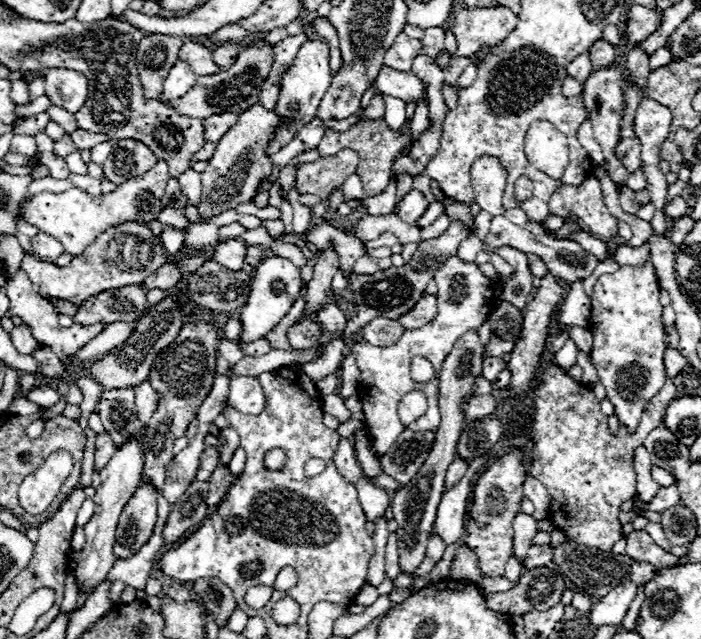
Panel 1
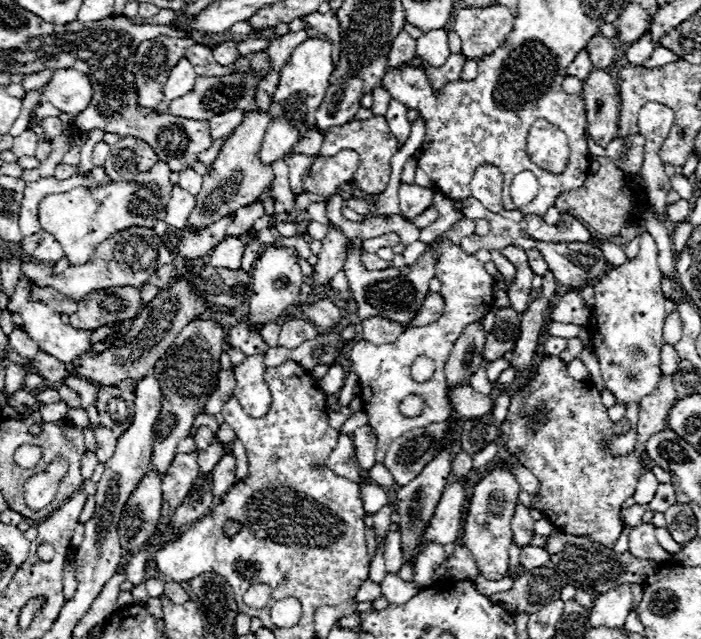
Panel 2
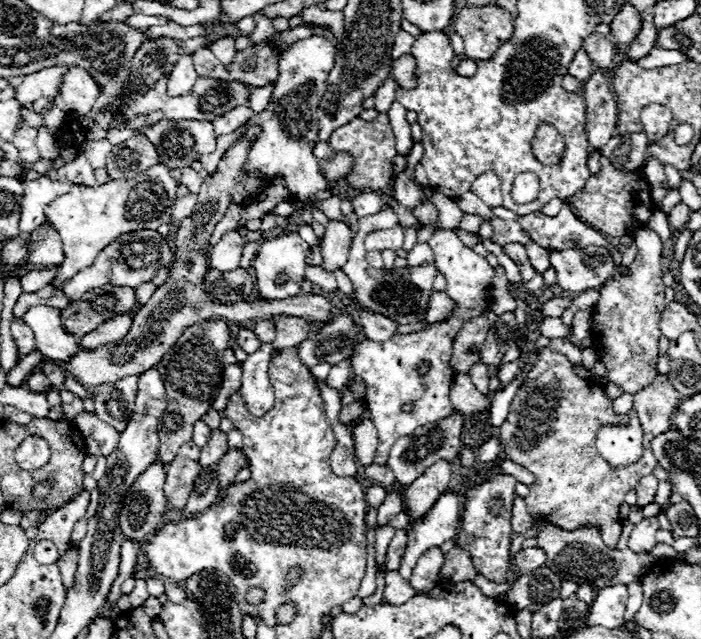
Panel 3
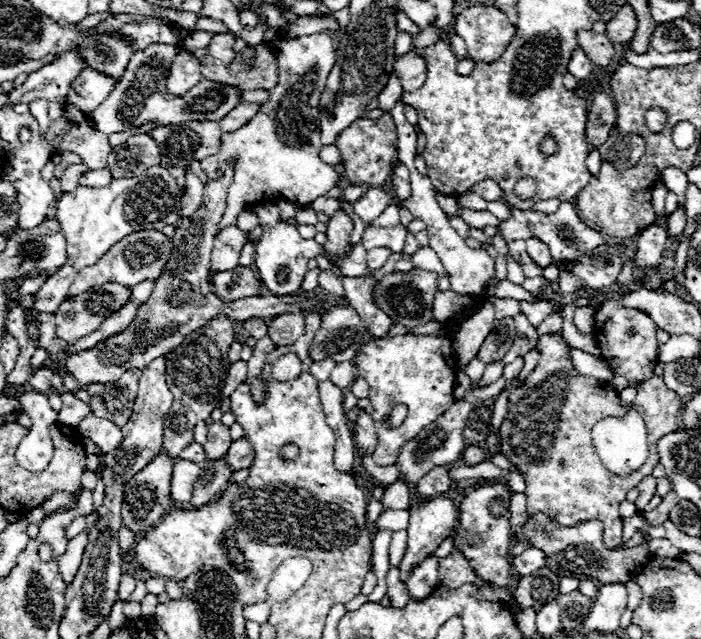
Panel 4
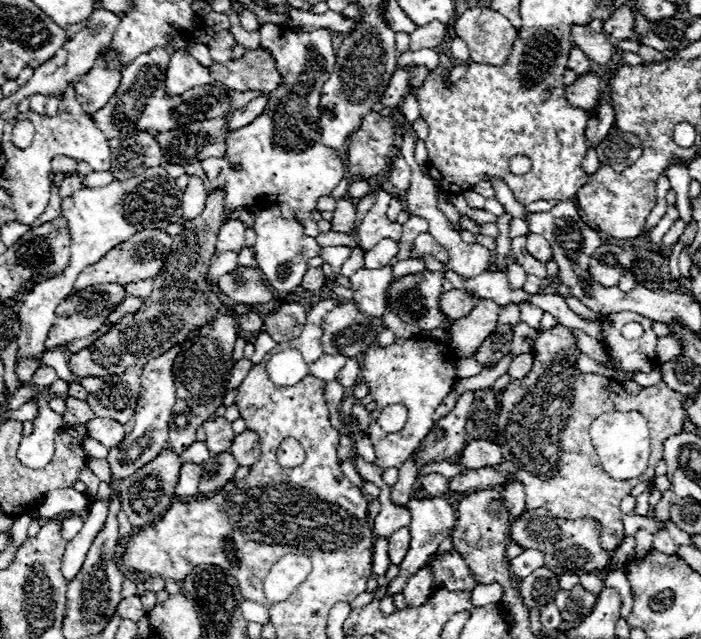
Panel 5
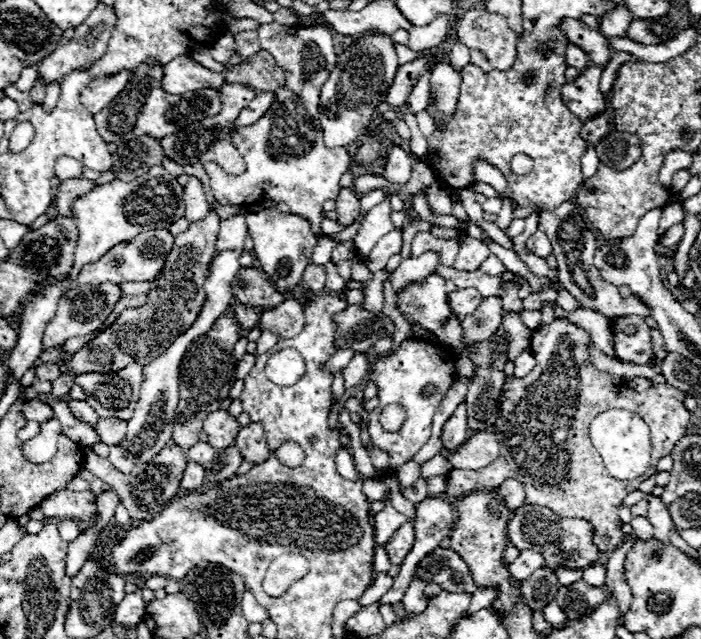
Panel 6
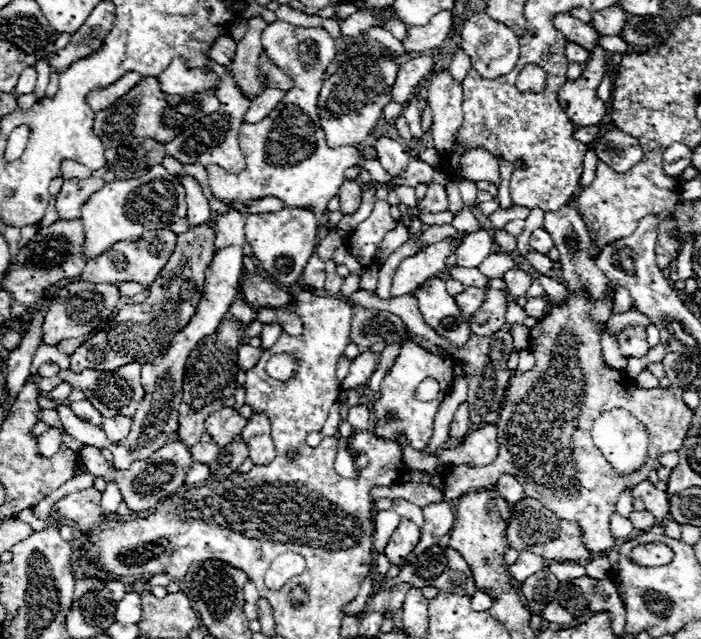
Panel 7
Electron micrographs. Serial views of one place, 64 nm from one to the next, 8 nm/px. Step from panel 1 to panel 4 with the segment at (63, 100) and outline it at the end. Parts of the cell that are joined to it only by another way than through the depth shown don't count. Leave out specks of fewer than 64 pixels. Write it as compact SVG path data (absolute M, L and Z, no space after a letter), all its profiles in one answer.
M84 68L84 72L80 72L80 76L76 76L76 80L72 80L66 102L80 108L80 112L84 112L86 116L96 110L112 92L112 80L106 76L100 76L98 72L94 72L92 68Z

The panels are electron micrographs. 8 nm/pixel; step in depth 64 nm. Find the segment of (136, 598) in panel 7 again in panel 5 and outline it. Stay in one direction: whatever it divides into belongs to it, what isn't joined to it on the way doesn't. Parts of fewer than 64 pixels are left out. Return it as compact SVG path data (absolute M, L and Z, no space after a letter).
M130 596L130 598L124 598L120 604L118 604L118 612L124 620L132 620L132 622L138 622L146 612L144 612L144 606L140 602L138 596Z

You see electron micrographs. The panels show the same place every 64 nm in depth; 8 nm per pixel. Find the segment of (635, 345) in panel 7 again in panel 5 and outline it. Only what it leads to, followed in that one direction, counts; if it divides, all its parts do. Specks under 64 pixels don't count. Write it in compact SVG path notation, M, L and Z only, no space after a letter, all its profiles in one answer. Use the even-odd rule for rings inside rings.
M616 312L602 318L602 336L610 360L626 372L652 372L656 368L656 334L652 330L652 320L636 316L634 312ZM628 322L638 322L644 328L644 334L636 340L626 340L622 336L622 326Z

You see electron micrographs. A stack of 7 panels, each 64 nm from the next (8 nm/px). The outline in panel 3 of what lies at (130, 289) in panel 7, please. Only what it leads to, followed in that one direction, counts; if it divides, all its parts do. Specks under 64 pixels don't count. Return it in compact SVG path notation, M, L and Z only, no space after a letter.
M144 282L142 286L138 286L138 288L136 288L136 298L138 298L138 302L140 302L140 304L146 304L146 302L150 300L150 296L154 294L154 290L156 290L156 286L154 286L152 282Z

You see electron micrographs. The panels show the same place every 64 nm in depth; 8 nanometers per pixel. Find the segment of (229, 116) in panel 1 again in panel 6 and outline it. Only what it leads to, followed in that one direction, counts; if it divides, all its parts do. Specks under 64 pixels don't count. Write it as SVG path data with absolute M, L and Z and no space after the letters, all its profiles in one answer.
M258 92L256 98L252 100L252 104L248 104L248 108L244 108L244 112L240 112L240 116L236 118L236 128L240 126L248 126L248 124L254 124L256 120L260 120L266 110L270 108L274 100L274 92Z

